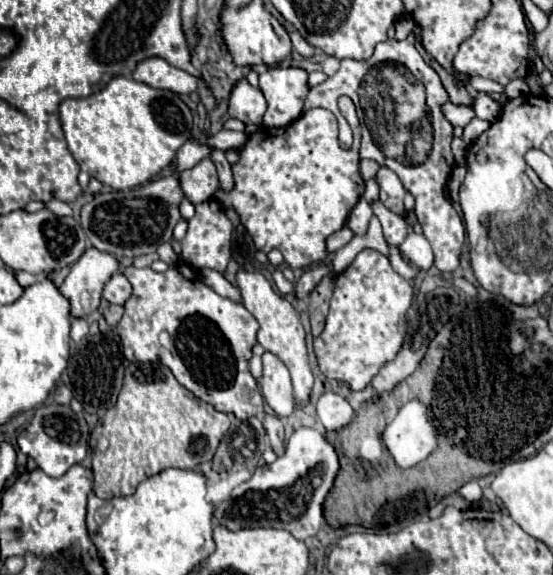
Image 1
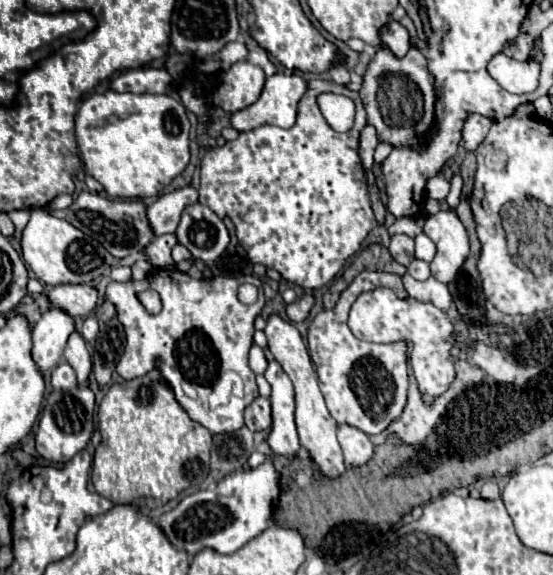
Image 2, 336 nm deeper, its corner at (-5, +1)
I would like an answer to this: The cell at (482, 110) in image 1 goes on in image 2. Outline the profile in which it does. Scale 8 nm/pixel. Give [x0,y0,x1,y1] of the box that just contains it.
[462,114,492,150]

